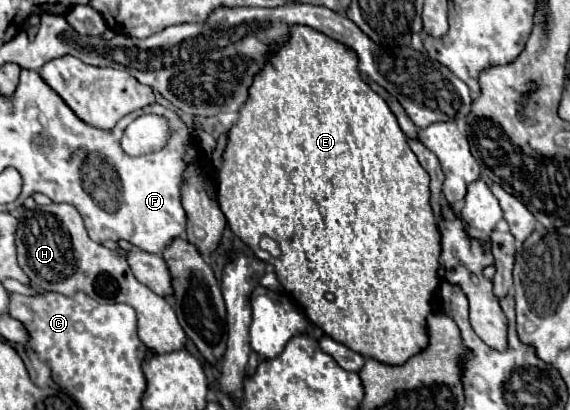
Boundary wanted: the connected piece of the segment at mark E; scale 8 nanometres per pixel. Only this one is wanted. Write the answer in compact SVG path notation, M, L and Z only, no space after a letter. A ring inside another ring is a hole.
M305 25L291 27L291 39L285 45L281 45L273 55L269 55L269 63L255 77L249 89L249 99L241 107L237 123L229 131L229 143L223 153L223 167L219 171L217 201L231 231L243 243L247 243L261 261L267 261L275 267L275 273L283 289L287 289L293 295L293 299L303 307L303 313L319 329L323 329L325 335L343 343L351 351L361 353L363 357L375 359L385 365L403 365L407 359L421 353L429 343L427 315L431 311L431 299L435 295L435 289L439 287L437 269L439 269L439 255L441 255L441 233L437 231L429 197L431 195L429 195L427 171L419 165L415 153L409 149L407 137L403 135L395 115L391 115L391 109L387 107L387 103L383 103L383 99L359 77L355 53L343 47L341 43L337 43L335 39L311 27L305 27ZM261 237L271 237L279 243L281 247L279 259L273 259L267 251L259 249ZM325 293L333 293L335 299L327 301Z

